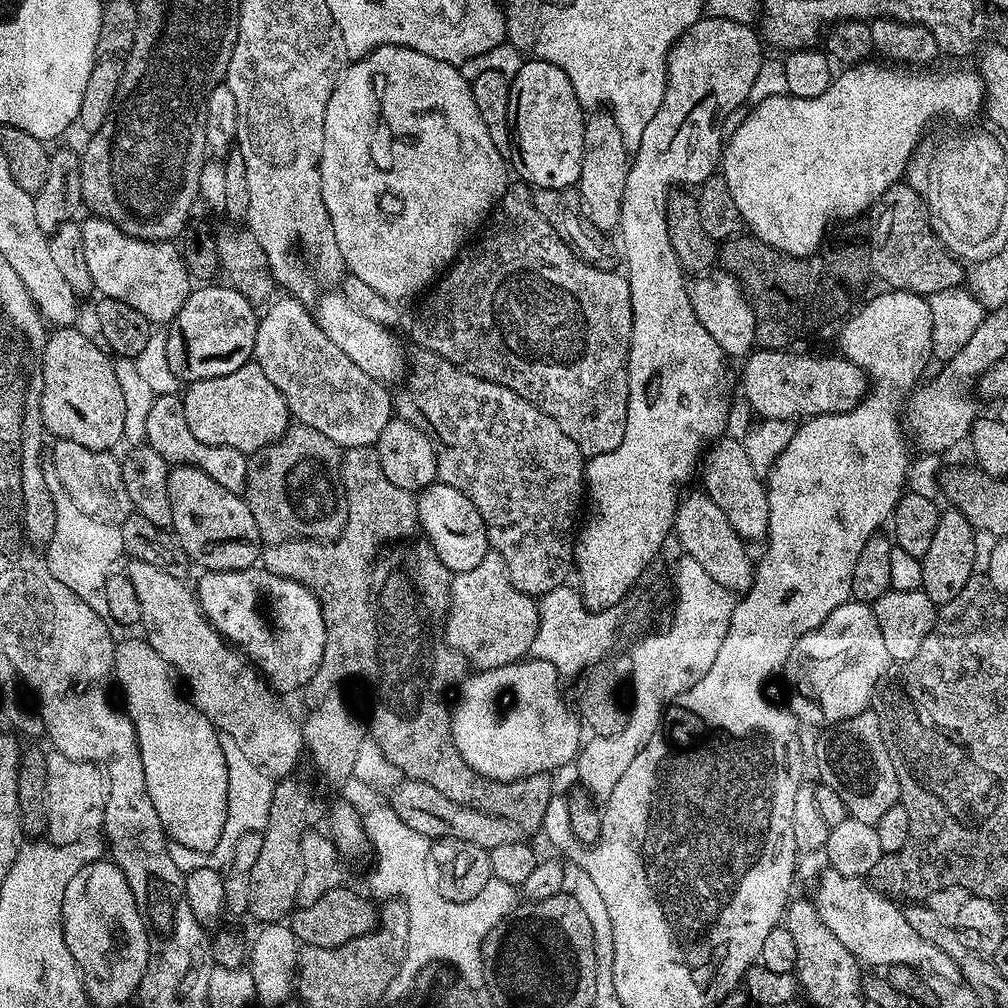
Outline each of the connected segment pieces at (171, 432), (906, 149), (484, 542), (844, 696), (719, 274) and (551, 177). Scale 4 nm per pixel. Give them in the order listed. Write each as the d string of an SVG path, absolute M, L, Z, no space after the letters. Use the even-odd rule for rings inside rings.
M179 395L157 396L154 406L150 406L150 414L146 417L146 444L154 449L168 465L185 464L191 468L202 470L202 474L210 474L214 482L226 486L226 490L243 493L248 486L249 457L236 449L224 445L206 445L194 438L186 414L183 412L184 401Z
M865 62L845 67L843 69L845 72L841 76L839 73L833 79L830 87L818 98L798 98L789 95L768 97L757 103L752 108L753 112L733 132L731 129L722 148L722 175L724 181L730 186L730 194L734 194L734 202L742 214L745 225L755 239L766 242L772 248L782 250L791 256L812 256L815 248L817 251L823 245L826 233L829 231L828 223L831 220L836 220L835 222L851 221L859 212L866 211L872 203L875 205L883 197L887 188L901 183L903 176L900 175L907 170L908 159L915 154L916 147L919 146L920 139L923 138L924 131L927 130L931 120L936 120L939 116L946 115L947 112L952 120L972 120L979 112L981 115L984 108L984 81L981 80L979 71L928 72L932 70L905 70L900 66L889 66L887 63L884 63L885 65L872 63Z
M435 482L419 493L416 509L424 535L449 572L455 574L474 570L474 566L482 562L482 558L490 550L486 525L482 522L482 514L478 514L474 502L470 502L470 498L462 494L462 490L454 490L454 486Z
M855 602L838 606L822 626L797 642L794 664L795 660L796 692L804 699L797 702L795 711L813 716L820 724L832 725L865 711L873 703L876 686L890 667L876 616L869 605Z
M713 270L706 276L693 279L690 284L692 293L692 309L706 326L710 338L722 346L724 355L729 358L744 358L753 351L756 344L756 311L752 308L752 301L744 293L744 288L729 272Z
M539 58L531 59L525 59L521 69L510 80L508 122L515 151L520 151L516 156L516 164L520 167L519 179L533 189L571 189L579 181L582 170L586 109L580 103L578 94L574 94L574 86L570 82L570 78L566 78L566 70Z

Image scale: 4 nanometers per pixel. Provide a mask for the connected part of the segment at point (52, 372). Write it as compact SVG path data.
M69 326L66 328L56 328L55 331L44 341L44 353L40 361L42 362L42 402L40 403L40 421L43 422L45 429L49 433L53 432L56 440L69 440L70 442L78 442L78 446L86 446L86 450L94 450L95 452L107 452L115 449L116 443L124 440L124 423L126 422L126 406L122 399L122 390L118 386L118 374L116 373L116 365L110 359L109 353L95 339L91 340L84 332L79 332L79 327Z

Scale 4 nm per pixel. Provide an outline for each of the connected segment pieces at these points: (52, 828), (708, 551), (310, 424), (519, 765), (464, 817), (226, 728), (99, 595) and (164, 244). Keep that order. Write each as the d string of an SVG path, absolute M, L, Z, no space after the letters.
M55 750L49 751L45 760L44 832L47 843L66 846L75 840L99 833L104 826L104 811L108 801L109 781L105 773L97 765L71 760L66 758L66 754Z
M697 490L683 497L676 505L676 523L674 536L680 539L687 555L712 580L717 580L722 586L729 588L733 594L747 592L752 584L754 571L753 557L748 557L745 541L736 533L734 526L726 518L726 514L703 491Z
M283 298L277 304L267 305L268 313L259 317L256 325L254 342L254 361L262 368L270 382L278 388L285 399L289 413L307 428L313 428L318 434L324 434L341 450L366 448L375 445L379 434L394 417L392 400L388 397L389 389L379 380L370 378L366 370L358 370L326 334L316 324L316 317L308 312L303 303L295 298Z
M525 658L517 660L515 664L507 664L501 668L480 670L472 675L469 675L467 679L463 681L462 687L459 689L459 692L461 691L460 701L458 701L457 704L455 701L454 707L452 708L452 740L456 743L456 748L462 754L464 761L466 761L475 772L491 780L521 780L522 778L533 776L539 772L555 773L555 768L564 768L567 764L569 767L569 765L575 761L576 757L579 756L582 747L582 739L580 740L580 728L582 732L582 724L578 719L577 713L574 711L573 705L569 703L569 701L569 705L564 701L564 696L560 693L562 677L556 672L556 669L550 662Z
M409 779L400 783L402 784L395 790L391 800L388 800L389 805L406 826L413 828L428 839L457 838L462 842L473 843L474 846L481 846L491 851L496 846L502 846L503 843L516 842L522 838L520 828L506 819L451 802L450 798L439 793L434 786Z
M132 560L129 565L126 575L130 586L134 586L134 594L138 594L139 627L144 628L143 638L148 640L150 646L154 646L159 654L162 654L175 675L184 684L188 683L187 695L208 716L209 722L223 735L234 738L234 742L238 742L242 754L246 754L246 758L250 758L250 762L254 762L273 778L291 777L295 773L292 771L295 770L300 755L303 757L306 752L298 720L296 724L295 718L276 701L277 693L255 671L252 673L244 669L245 661L212 627L207 616L200 611L200 605L196 602L193 589L189 585L187 588L181 577L166 574L166 570L158 570L158 566L150 566L150 562Z
M47 477L48 489L52 491L54 506L54 534L48 543L48 569L53 578L66 590L70 590L90 610L94 610L105 618L110 614L110 606L106 606L106 582L113 575L116 559L125 555L122 534L119 524L98 522L98 518L90 518L90 514L82 514L74 502L70 502L70 494L62 490L58 478Z
M92 214L89 217L88 221L80 224L80 229L84 235L82 247L86 250L86 267L90 270L93 289L100 296L118 298L118 302L134 306L134 310L138 310L138 314L152 321L153 325L164 326L171 322L184 305L190 291L190 277L184 259L180 257L179 247L167 240L139 240L126 235L118 225L102 216Z

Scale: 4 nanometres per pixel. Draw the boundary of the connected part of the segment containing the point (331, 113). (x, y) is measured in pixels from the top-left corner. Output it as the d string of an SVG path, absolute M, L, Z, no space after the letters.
M395 42L383 44L380 48L353 59L344 69L344 74L336 84L334 94L330 94L330 102L326 106L324 149L320 159L322 198L326 202L326 214L330 214L330 226L334 226L334 238L338 241L338 250L344 259L345 269L387 300L401 302L400 300L408 300L411 296L419 297L461 255L462 249L477 235L478 229L499 204L500 197L510 183L504 159L505 153L494 146L494 138L490 138L490 130L486 130L486 122L482 122L482 114L478 114L478 106L474 106L472 85L463 77L457 65L430 58L419 50L403 48Z

